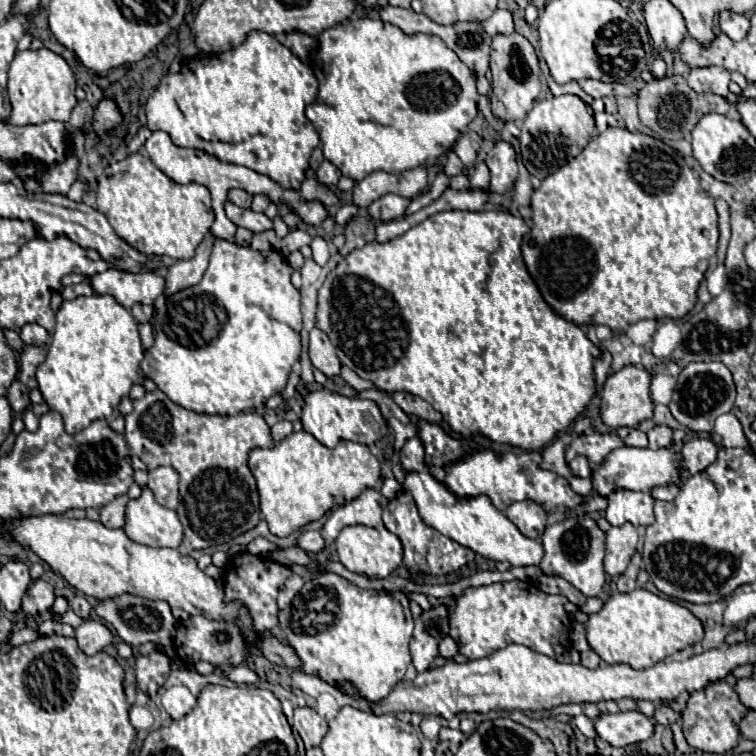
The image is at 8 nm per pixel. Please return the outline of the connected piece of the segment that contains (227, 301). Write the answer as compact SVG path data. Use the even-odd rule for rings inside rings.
M215 240L209 268L197 286L167 298L169 320L155 332L153 346L145 352L141 370L175 404L199 412L233 416L263 406L287 384L291 366L301 354L301 294L291 284L293 268L277 252L257 252L227 240Z

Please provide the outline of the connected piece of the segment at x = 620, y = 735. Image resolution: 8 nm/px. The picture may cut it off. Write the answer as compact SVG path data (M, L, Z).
M633 710L633 712L601 714L595 720L595 730L601 736L601 740L621 748L651 738L655 732L655 724L645 714Z

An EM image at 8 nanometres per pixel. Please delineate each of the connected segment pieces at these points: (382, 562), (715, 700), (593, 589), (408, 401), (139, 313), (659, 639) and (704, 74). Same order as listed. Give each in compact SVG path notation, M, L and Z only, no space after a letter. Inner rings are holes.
M347 526L341 530L341 534L335 540L335 548L337 548L337 556L341 560L341 564L355 572L355 574L363 574L371 580L375 578L387 578L391 572L395 572L399 568L399 564L403 562L403 546L401 540L391 534L389 530L381 528L367 528L367 526Z
M727 676L719 680L717 684L707 686L703 692L693 692L687 700L687 708L681 712L683 718L683 734L689 742L689 746L703 750L703 752L715 752L725 754L733 750L739 744L739 722L749 712L747 706L739 700L735 692L735 676Z
M569 518L555 522L545 528L541 536L541 544L545 550L543 560L539 562L543 574L557 574L565 578L587 598L601 594L605 584L605 570L603 570L605 532L595 524L593 518Z
M395 392L393 394L393 400L407 414L413 414L413 416L417 416L421 420L435 422L435 424L441 422L441 414L435 408L431 408L431 404L427 404L425 400L421 400L419 396L413 396L409 392Z
M133 304L131 314L135 316L137 322L149 322L153 314L153 306L143 306L143 304Z
M637 588L631 594L613 594L605 606L589 616L587 640L607 664L629 664L649 668L667 656L703 640L703 624L685 606Z
M711 66L711 68L693 68L687 76L689 86L695 92L707 92L707 94L717 94L717 96L727 96L729 94L729 82L731 76L725 68Z

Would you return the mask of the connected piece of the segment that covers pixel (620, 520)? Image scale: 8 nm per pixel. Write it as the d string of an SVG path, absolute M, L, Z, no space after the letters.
M615 490L607 500L609 506L605 518L611 526L621 526L625 522L631 522L633 526L651 526L655 522L653 498L649 492Z

